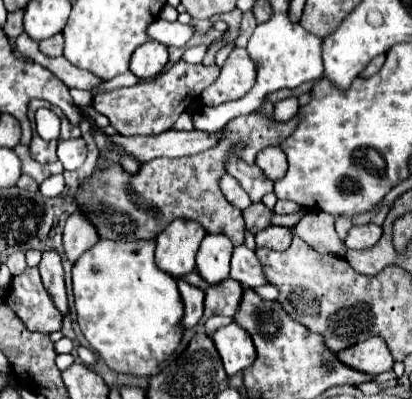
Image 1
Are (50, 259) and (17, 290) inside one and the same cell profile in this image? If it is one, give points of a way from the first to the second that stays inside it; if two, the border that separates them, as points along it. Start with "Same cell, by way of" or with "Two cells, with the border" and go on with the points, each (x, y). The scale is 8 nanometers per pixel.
Two cells, with the border (38, 266), (44, 287), (51, 293), (54, 303), (57, 304), (58, 309), (62, 312), (62, 315), (64, 316)

